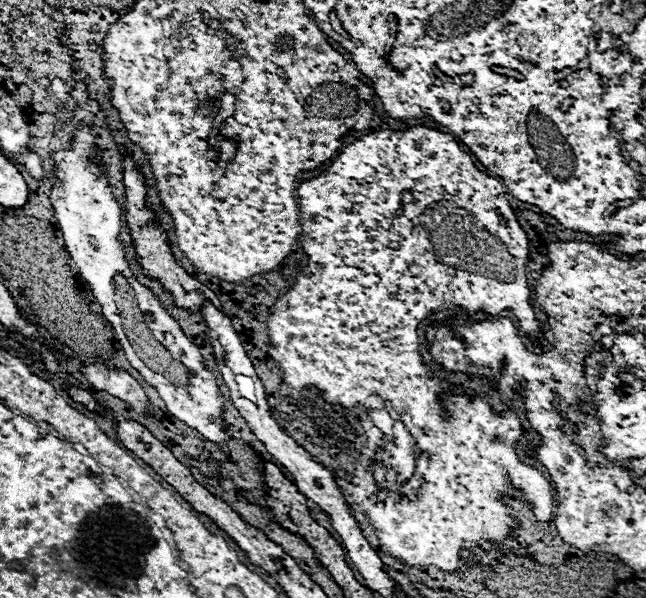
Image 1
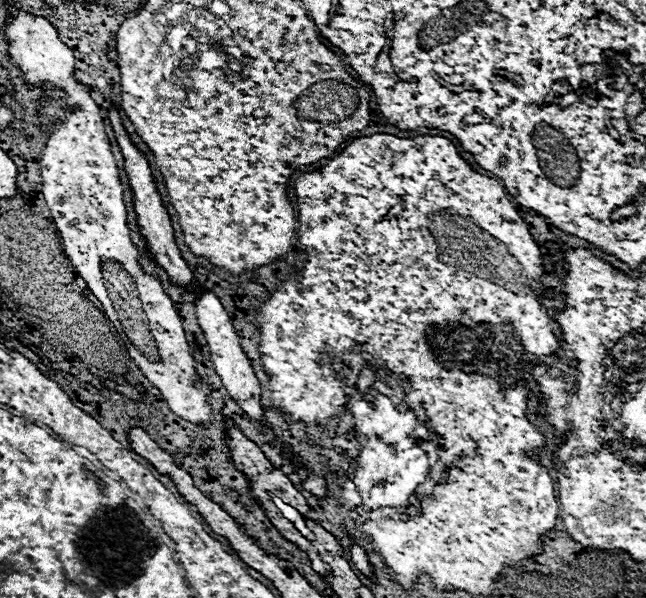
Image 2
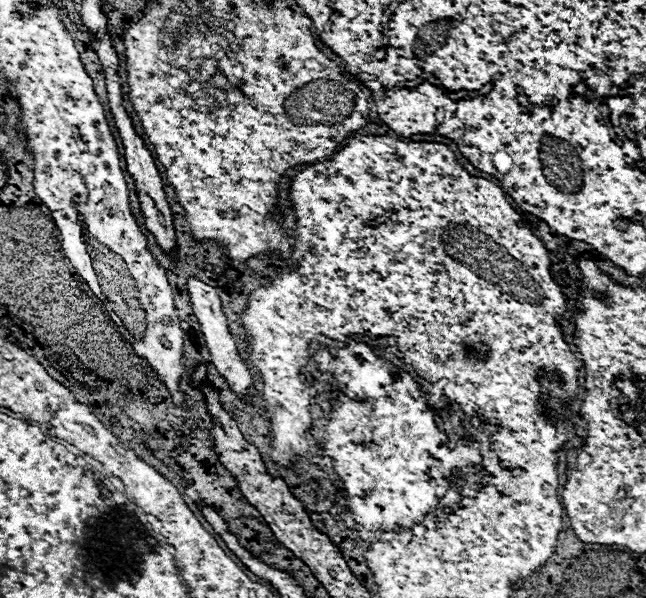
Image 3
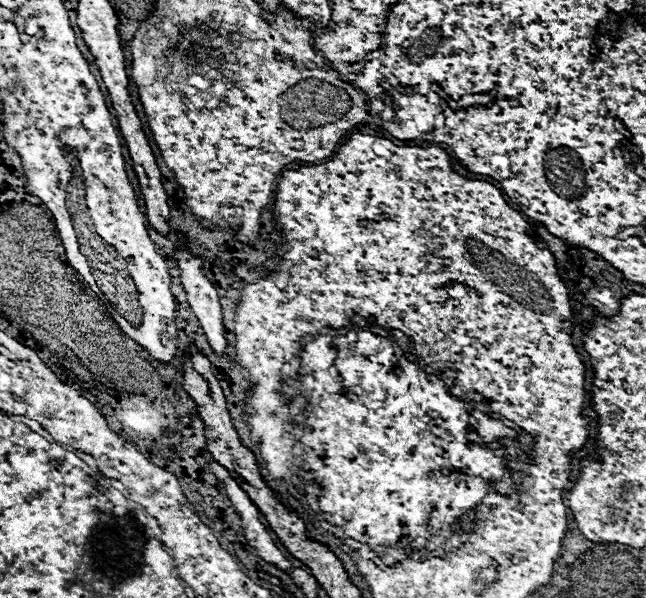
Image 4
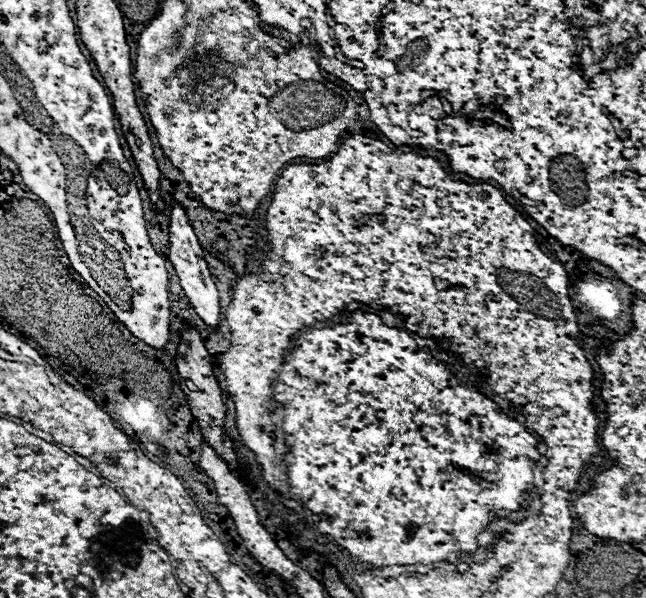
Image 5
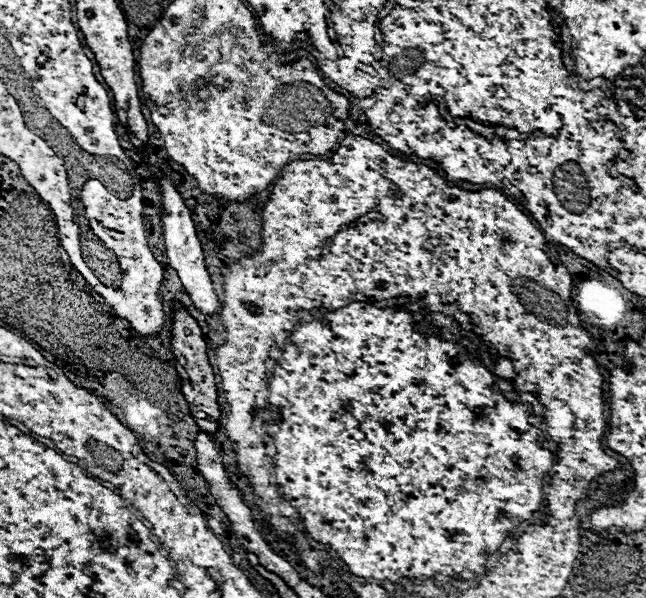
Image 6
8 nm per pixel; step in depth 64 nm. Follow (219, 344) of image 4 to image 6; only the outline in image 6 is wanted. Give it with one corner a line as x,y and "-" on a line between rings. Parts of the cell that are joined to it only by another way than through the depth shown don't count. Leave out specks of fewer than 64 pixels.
160,172
156,174
156,184
162,186
162,224
164,224
164,242
166,242
166,256
168,256
168,264
176,270
184,290
188,292
192,304
206,316
214,316
220,308
220,300
214,292
210,274
206,270
206,262
204,262
204,252
202,252
202,242
198,238
198,232
194,228
194,222
190,218
190,210
186,208
184,200
180,198
178,190
174,188
174,184
170,182
170,178
160,176

